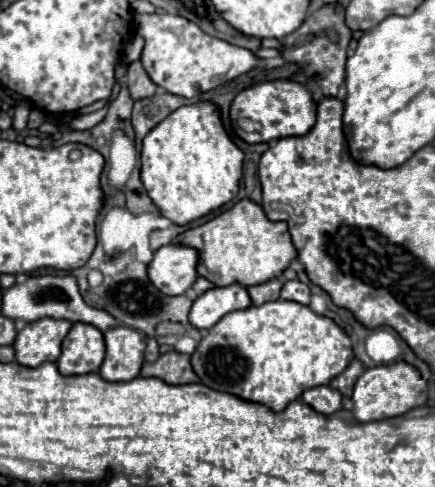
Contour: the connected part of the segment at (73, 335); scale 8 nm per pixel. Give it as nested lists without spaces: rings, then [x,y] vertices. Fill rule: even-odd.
[[[76,322],[62,342],[62,354],[56,362],[62,376],[98,372],[104,360],[102,332],[84,322]]]

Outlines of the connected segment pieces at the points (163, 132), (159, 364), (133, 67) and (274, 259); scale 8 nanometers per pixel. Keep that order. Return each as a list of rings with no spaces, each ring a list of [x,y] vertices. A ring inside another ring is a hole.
[[[196,102],[196,104],[174,110],[166,120],[154,126],[142,140],[144,188],[148,190],[158,210],[166,218],[170,218],[174,224],[188,224],[220,208],[222,204],[230,202],[238,192],[238,182],[242,178],[242,162],[244,162],[244,152],[226,134],[220,120],[220,110],[212,102]]]
[[[166,352],[156,362],[144,362],[142,378],[160,378],[166,384],[192,384],[198,382],[192,366],[190,356],[180,352]]]
[[[140,60],[132,62],[128,66],[126,72],[126,80],[128,80],[128,88],[130,88],[130,96],[134,100],[142,100],[142,98],[150,98],[156,92],[156,84],[148,78],[144,66]]]
[[[242,198],[212,220],[182,232],[178,244],[190,246],[198,252],[198,276],[204,276],[220,288],[234,282],[240,282],[242,286],[254,286],[278,278],[288,268],[290,260],[296,258],[296,248],[286,222],[270,222],[262,206],[250,198]]]

